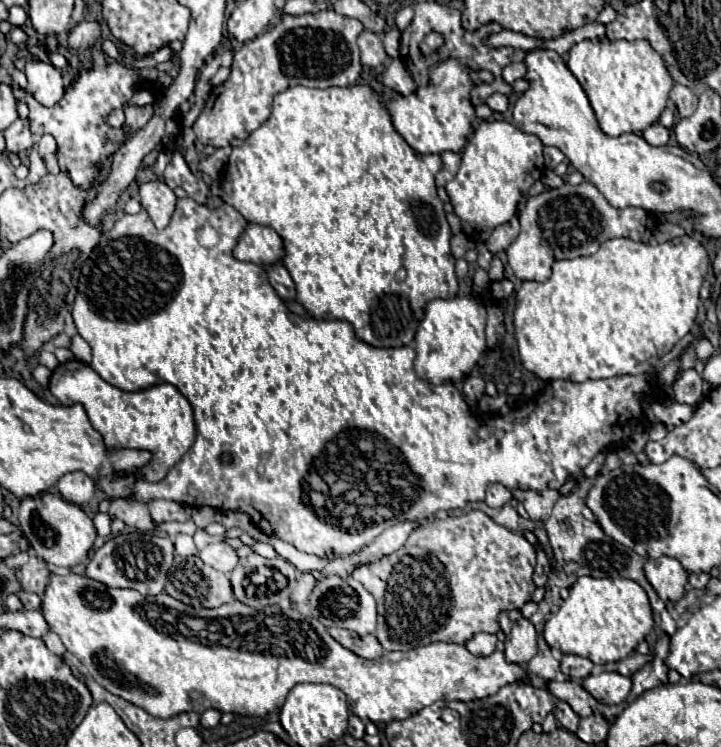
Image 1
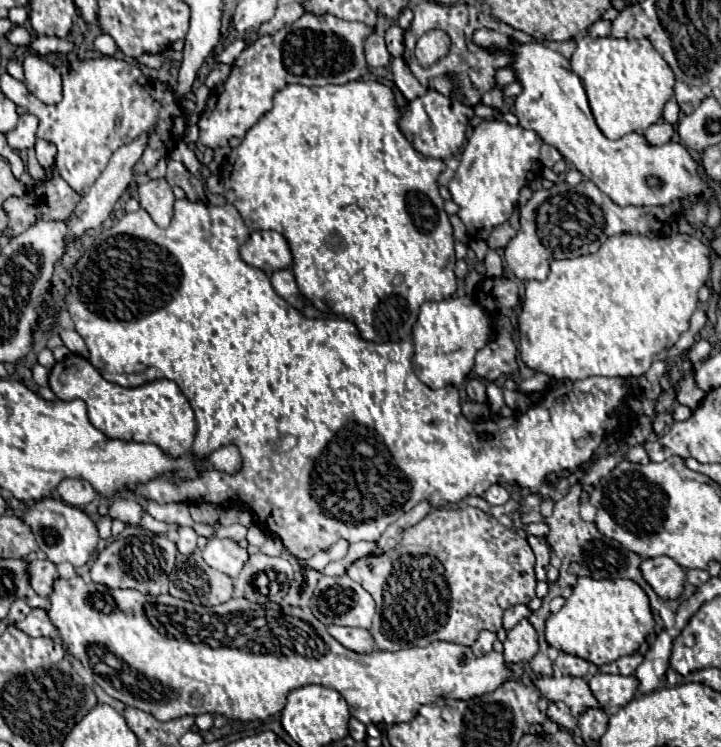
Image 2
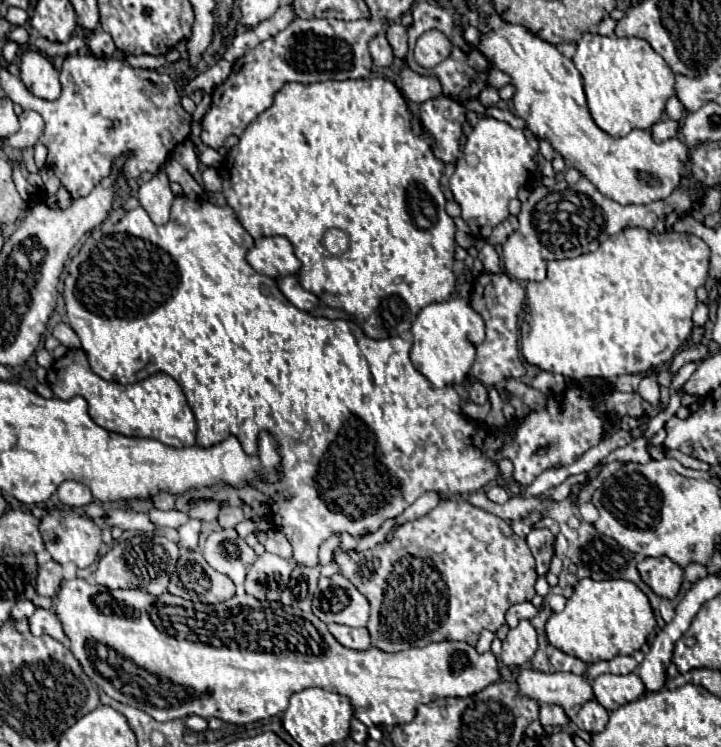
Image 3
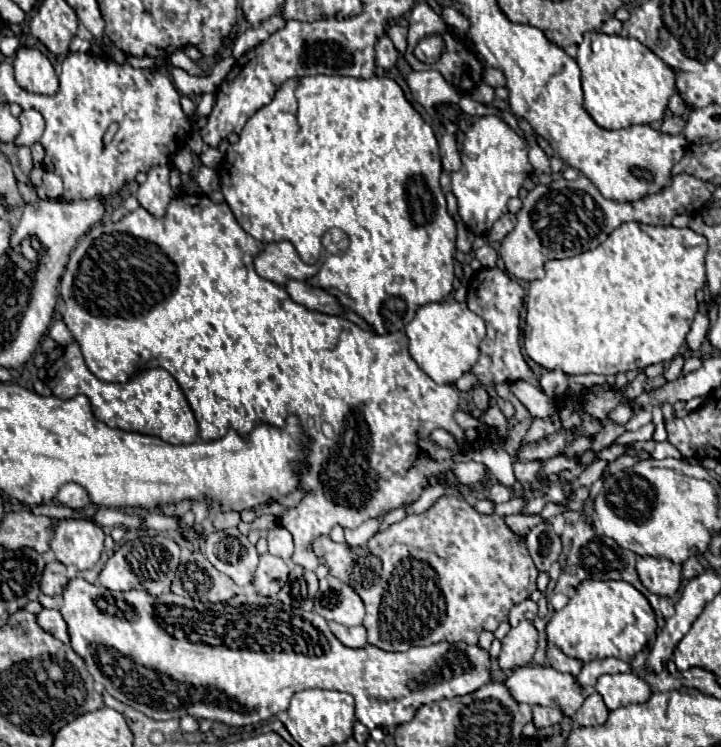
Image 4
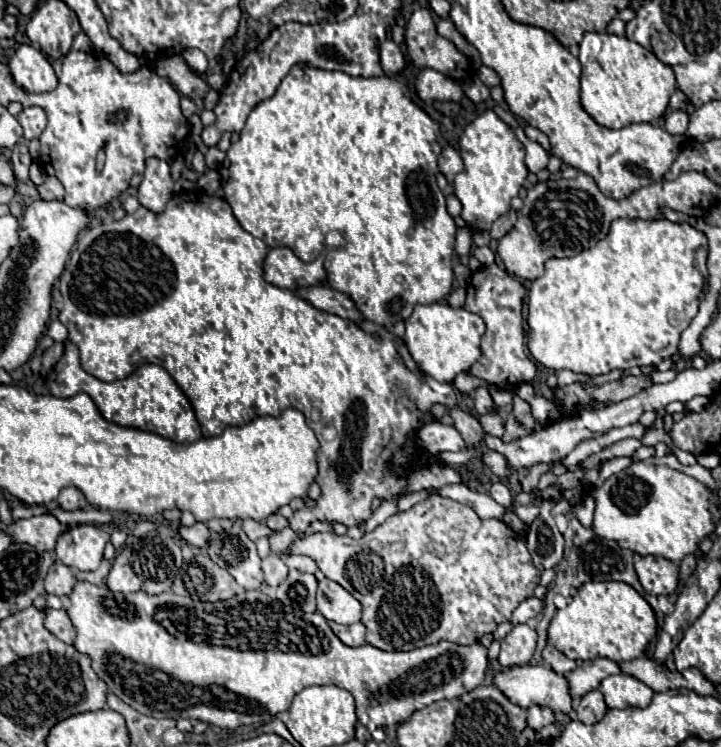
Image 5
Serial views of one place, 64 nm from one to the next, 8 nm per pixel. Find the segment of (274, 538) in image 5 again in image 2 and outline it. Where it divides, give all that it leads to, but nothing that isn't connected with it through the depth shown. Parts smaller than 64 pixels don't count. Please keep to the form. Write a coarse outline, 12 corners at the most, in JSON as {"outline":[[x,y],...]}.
{"outline":[[271,536],[260,548],[268,556],[280,556],[284,545]]}

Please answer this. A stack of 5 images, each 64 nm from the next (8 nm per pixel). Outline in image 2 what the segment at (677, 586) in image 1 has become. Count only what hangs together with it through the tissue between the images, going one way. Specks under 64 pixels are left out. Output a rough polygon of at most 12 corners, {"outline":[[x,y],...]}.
{"outline":[[668,556],[640,564],[662,600],[682,594],[686,572]]}

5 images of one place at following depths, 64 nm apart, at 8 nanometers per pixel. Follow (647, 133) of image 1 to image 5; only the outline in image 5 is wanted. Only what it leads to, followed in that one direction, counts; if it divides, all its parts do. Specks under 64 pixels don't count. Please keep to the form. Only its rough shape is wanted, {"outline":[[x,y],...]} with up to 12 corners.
{"outline":[[668,112],[664,128],[670,134],[684,134],[688,112]]}

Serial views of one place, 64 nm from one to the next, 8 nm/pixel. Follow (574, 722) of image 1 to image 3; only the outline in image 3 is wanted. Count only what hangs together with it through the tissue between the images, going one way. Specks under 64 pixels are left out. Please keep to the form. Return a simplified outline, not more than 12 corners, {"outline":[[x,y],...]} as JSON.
{"outline":[[540,706],[538,720],[542,726],[568,724],[560,706]]}

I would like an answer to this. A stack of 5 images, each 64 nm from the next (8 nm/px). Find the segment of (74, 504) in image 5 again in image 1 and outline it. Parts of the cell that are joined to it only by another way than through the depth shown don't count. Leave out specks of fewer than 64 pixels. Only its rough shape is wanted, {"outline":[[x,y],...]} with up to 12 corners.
{"outline":[[84,472],[60,478],[58,490],[72,504],[92,500],[96,484]]}

